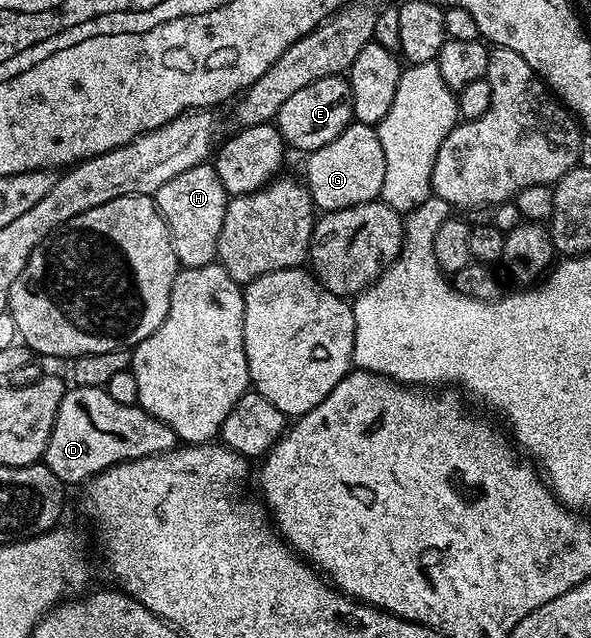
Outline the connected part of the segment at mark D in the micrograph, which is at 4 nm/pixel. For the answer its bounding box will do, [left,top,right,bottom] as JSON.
[45,385,176,484]

